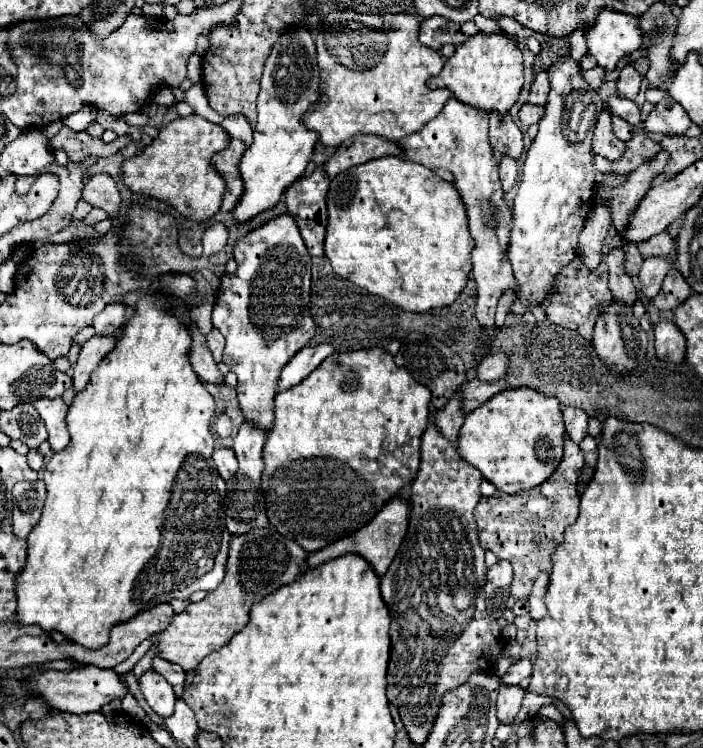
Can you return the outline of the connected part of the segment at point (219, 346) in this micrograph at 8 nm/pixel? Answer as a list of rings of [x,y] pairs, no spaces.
[[[214,329],[210,335],[206,335],[206,343],[208,343],[208,349],[214,355],[214,361],[222,361],[222,351],[224,351],[224,337],[222,337],[222,333]]]

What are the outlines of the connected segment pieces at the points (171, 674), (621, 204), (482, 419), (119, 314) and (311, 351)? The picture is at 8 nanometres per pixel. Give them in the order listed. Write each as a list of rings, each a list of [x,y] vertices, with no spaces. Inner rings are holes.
[[[156,655],[152,659],[152,669],[158,671],[174,687],[178,697],[182,697],[182,691],[184,691],[184,669],[182,667],[176,667],[176,663],[168,663],[166,659],[160,659],[160,655]]]
[[[660,151],[652,165],[648,165],[648,167],[640,165],[634,173],[630,173],[630,177],[624,185],[620,185],[616,189],[604,187],[602,193],[597,196],[597,204],[602,204],[605,201],[609,203],[610,209],[612,209],[612,225],[620,237],[626,233],[628,219],[632,217],[632,211],[638,207],[640,199],[644,199],[652,179],[660,175],[666,161],[668,161],[668,155],[664,151]]]
[[[510,387],[508,391],[500,391],[496,397],[488,399],[488,403],[482,403],[480,407],[476,407],[476,411],[470,411],[466,415],[458,437],[458,453],[470,465],[474,465],[488,481],[492,481],[496,489],[512,495],[544,483],[556,471],[564,451],[564,435],[566,427],[560,401],[554,395],[540,395],[540,391],[532,391],[530,387]]]
[[[110,303],[92,323],[94,331],[100,333],[100,335],[106,335],[106,333],[112,333],[112,331],[118,331],[120,325],[126,323],[126,307],[124,303]]]
[[[318,343],[314,347],[304,347],[300,349],[290,361],[288,365],[282,369],[282,375],[280,375],[280,381],[278,381],[278,387],[280,389],[290,389],[294,387],[296,383],[300,383],[304,377],[308,377],[328,355],[332,355],[336,349],[334,345],[328,345],[328,343]]]

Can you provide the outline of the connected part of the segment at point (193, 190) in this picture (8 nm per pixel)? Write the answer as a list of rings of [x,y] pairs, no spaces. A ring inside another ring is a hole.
[[[200,115],[178,117],[172,123],[168,123],[166,127],[162,127],[158,131],[158,137],[150,145],[146,145],[140,155],[124,161],[124,165],[122,165],[124,183],[136,193],[146,193],[150,197],[156,197],[160,201],[170,203],[174,209],[180,211],[180,215],[184,215],[188,219],[208,221],[220,209],[220,203],[222,203],[222,197],[226,191],[224,177],[212,167],[210,159],[214,153],[228,147],[228,143],[230,143],[230,135],[224,131],[224,127],[210,123],[210,121],[202,119]]]

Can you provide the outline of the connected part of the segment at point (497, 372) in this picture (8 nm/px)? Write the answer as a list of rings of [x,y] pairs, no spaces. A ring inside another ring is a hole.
[[[490,353],[486,355],[478,367],[476,367],[476,377],[484,379],[484,381],[492,381],[492,379],[502,379],[504,371],[508,367],[508,357],[504,353]]]

